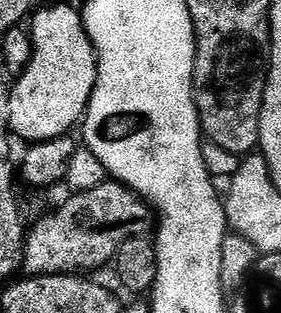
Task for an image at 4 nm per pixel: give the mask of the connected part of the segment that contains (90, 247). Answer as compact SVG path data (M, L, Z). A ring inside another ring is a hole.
M107 179L100 187L83 193L71 192L70 198L55 213L46 213L26 234L24 269L27 274L72 273L98 269L115 260L120 243L128 237L151 232L156 218L140 194L127 185Z

